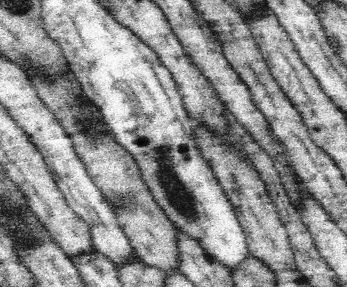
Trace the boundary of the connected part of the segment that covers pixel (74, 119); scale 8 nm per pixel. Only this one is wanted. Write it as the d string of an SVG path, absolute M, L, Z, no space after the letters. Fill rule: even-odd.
M19 53L19 55L17 56L21 56L21 60L23 60L23 63L21 63L21 65L23 66L24 71L27 73L28 79L31 81L31 84L37 92L37 95L41 98L41 100L43 100L43 103L46 103L45 106L47 106L49 112L53 114L53 117L57 119L59 125L61 125L65 132L67 132L67 136L69 136L69 139L73 144L73 150L75 150L79 161L83 163L83 167L85 167L85 171L87 172L87 174L89 174L89 178L93 180L95 186L97 186L97 188L99 188L99 191L101 191L101 196L103 196L103 199L105 199L105 202L107 202L107 205L109 205L109 208L111 208L113 216L116 218L116 221L119 223L119 226L121 226L123 233L125 234L125 236L127 236L127 241L131 244L131 247L134 249L134 251L136 251L136 254L140 255L140 258L144 259L147 263L150 263L151 265L154 265L155 267L158 267L160 270L163 271L165 271L167 267L178 267L178 259L177 255L175 255L175 228L173 228L174 224L169 220L169 217L167 217L167 215L165 214L164 209L155 201L155 198L151 193L150 187L143 179L143 174L141 173L141 168L139 167L137 160L133 157L133 154L126 147L123 147L123 145L121 145L117 141L116 135L111 131L111 128L108 126L108 123L104 120L103 114L101 113L99 106L95 105L95 102L83 91L83 84L81 84L81 82L79 82L79 78L77 78L77 76L73 74L73 70L71 70L71 66L69 66L69 63L66 63L66 67L68 67L68 69L65 72L60 72L59 74L49 76L49 74L45 72L45 68L43 68L43 66L39 66L39 63L32 63L32 61L30 61L30 59L26 57L26 55L22 55L22 53Z

